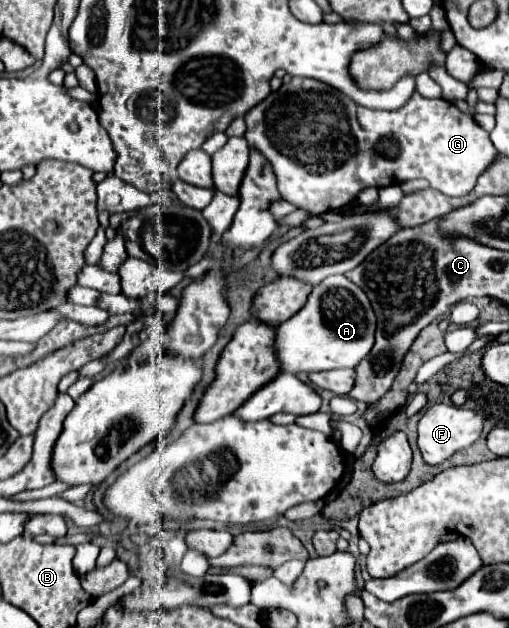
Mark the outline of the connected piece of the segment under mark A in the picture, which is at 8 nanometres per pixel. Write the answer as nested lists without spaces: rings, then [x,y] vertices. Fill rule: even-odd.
[[[328,276],[314,286],[308,302],[290,320],[278,326],[276,350],[284,372],[322,372],[354,368],[374,346],[376,314],[368,296],[346,276]]]

